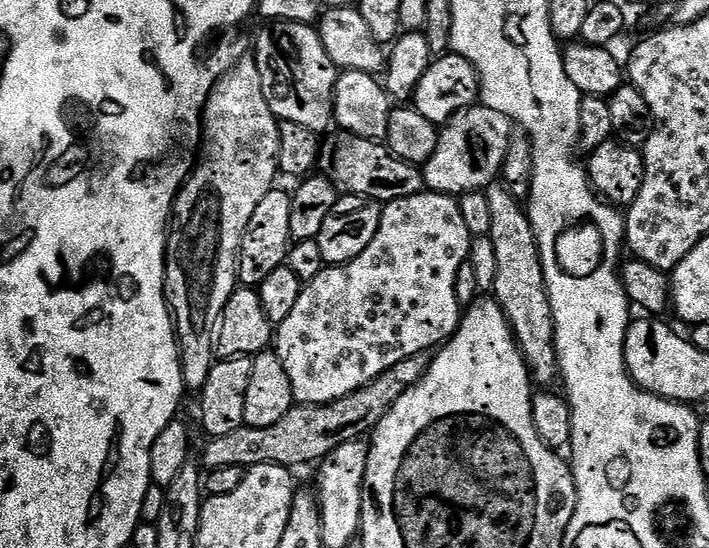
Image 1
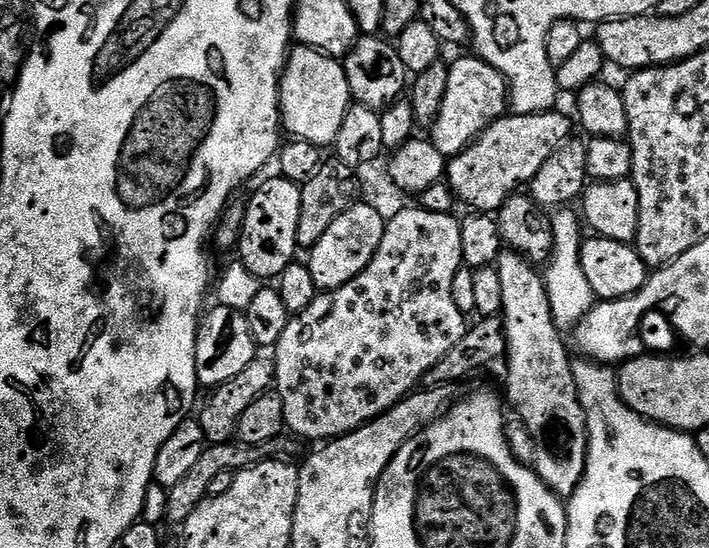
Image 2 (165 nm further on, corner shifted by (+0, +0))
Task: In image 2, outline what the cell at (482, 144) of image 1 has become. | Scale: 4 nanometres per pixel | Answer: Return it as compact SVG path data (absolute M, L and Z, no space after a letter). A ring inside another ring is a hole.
M560 110L546 112L531 112L525 116L505 114L495 120L489 128L485 128L466 148L460 149L446 164L446 183L452 188L453 197L469 209L495 214L512 196L517 195L523 186L531 185L534 174L542 170L546 158L554 154L573 135L572 124L560 113Z

